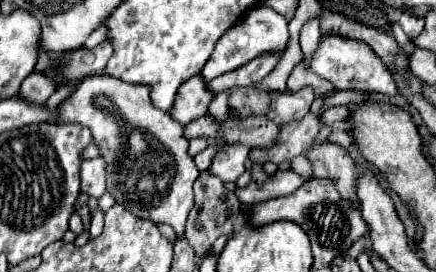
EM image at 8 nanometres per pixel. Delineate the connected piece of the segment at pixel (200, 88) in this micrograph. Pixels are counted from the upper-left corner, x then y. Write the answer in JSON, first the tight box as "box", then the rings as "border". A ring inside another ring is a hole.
{"box":[170,75,214,125],"border":[[[196,75],[196,77],[192,77],[192,81],[186,81],[184,85],[180,85],[176,101],[170,109],[170,115],[174,121],[178,121],[180,125],[186,125],[186,123],[206,115],[206,109],[214,97],[212,97],[212,93],[208,93],[208,89],[204,89],[204,85],[206,83],[200,81],[200,75]]]}

